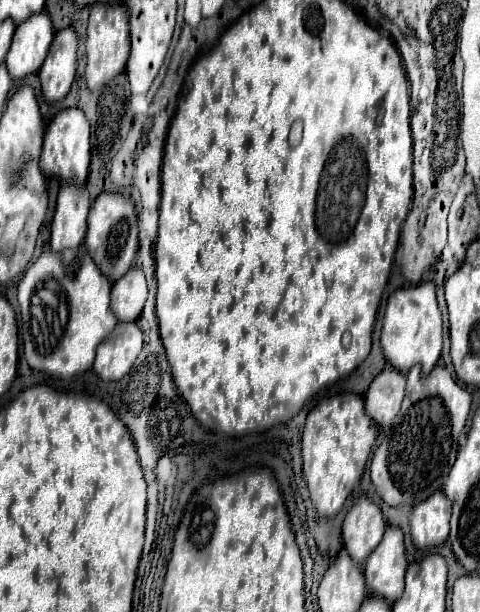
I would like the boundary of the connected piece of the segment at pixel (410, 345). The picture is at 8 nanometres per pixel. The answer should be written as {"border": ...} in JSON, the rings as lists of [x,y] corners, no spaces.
{"border":[[[433,282],[401,288],[389,296],[383,318],[381,348],[385,360],[401,374],[407,374],[415,364],[421,364],[423,376],[427,376],[431,368],[435,368],[443,348],[443,320],[441,320],[441,310],[437,306]]]}

